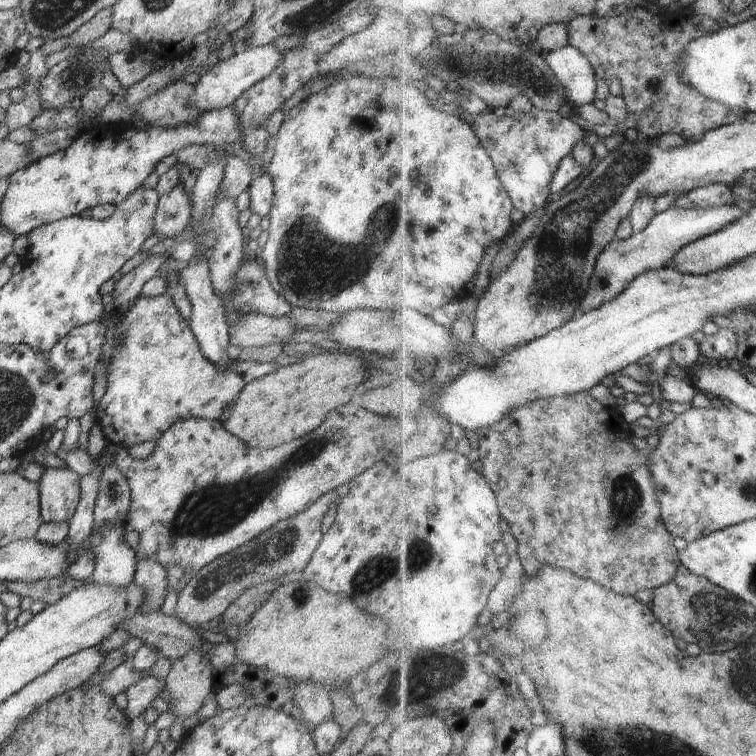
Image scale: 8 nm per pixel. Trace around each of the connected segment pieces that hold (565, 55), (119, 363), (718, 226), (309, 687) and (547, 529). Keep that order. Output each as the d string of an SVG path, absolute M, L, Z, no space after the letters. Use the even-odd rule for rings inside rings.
M572 44L550 52L547 56L550 68L558 80L568 88L573 107L594 103L598 90L597 74L590 60Z
M169 293L157 297L140 295L114 326L119 335L119 345L113 350L107 364L106 392L97 408L95 419L105 440L112 446L129 449L136 444L158 440L160 435L180 419L206 419L216 421L226 405L249 382L276 370L274 362L257 363L251 359L231 360L231 364L220 371L200 350L198 341L186 320L182 318Z
M737 205L708 207L707 209L687 209L675 206L666 212L658 213L646 230L635 233L628 239L615 239L607 246L599 258L599 264L596 265L595 276L592 276L592 284L588 288L580 311L587 312L612 302L641 274L650 270L664 269L682 248L728 228L730 224L738 222L746 214L748 211L742 210Z
M290 680L294 682L294 686L291 688L293 691L294 704L302 710L302 714L310 728L316 728L319 724L322 724L322 721L326 722L326 720L333 718L333 704L327 695L328 692L323 689L322 684L312 683L311 681Z
M580 392L578 394L564 395L556 398L537 399L536 401L532 402L532 404L522 406L518 410L512 410L512 414L509 417L506 417L502 422L496 423L494 426L488 427L487 429L480 429L476 431L479 435L480 460L484 464L484 476L488 479L488 482L491 483L495 493L497 494L497 497L499 498L499 507L501 508L503 518L510 524L511 531L519 540L519 555L521 556L527 574L530 574L530 576L536 576L536 574L538 574L538 572L540 572L546 566L558 567L561 569L566 569L567 571L576 572L576 574L578 574L578 576L582 576L582 578L594 580L599 582L602 586L615 590L618 594L628 596L638 594L638 592L642 592L642 590L656 590L661 586L667 585L669 582L674 581L676 575L679 573L679 568L683 565L683 562L681 561L682 552L676 548L676 544L674 544L674 540L676 540L676 538L674 538L675 534L667 527L667 523L663 517L663 506L658 491L656 490L656 485L653 482L653 474L651 471L651 466L649 465L649 452L638 450L638 448L636 448L633 442L634 436L625 426L624 420L616 415L617 410L617 407L614 407L613 409L607 407L600 400L594 398L590 392ZM584 522L592 522L592 524L600 526L600 534L602 534L602 536L596 532L598 540L592 540L592 538L594 538L594 532L592 532L590 528L586 528L586 530L582 532L582 524L584 524Z

